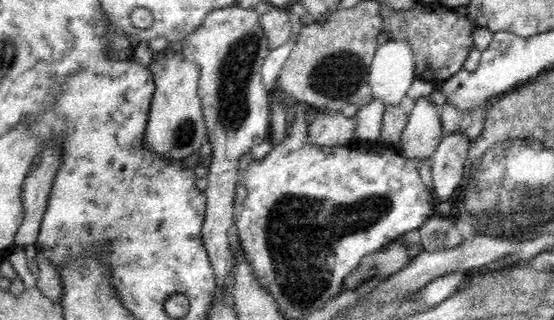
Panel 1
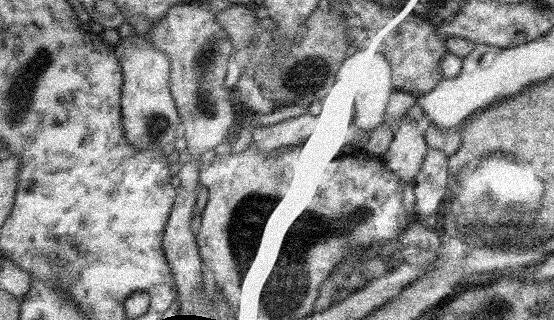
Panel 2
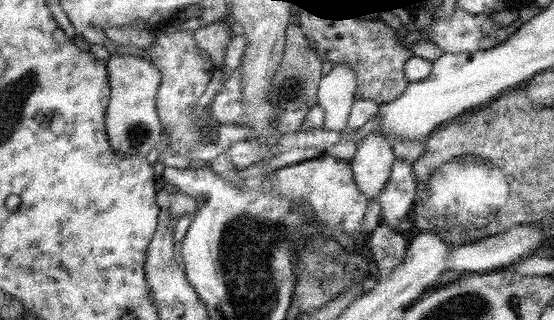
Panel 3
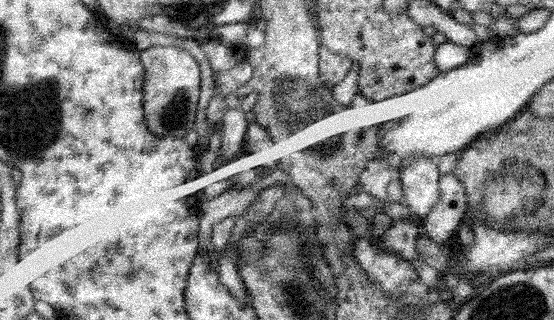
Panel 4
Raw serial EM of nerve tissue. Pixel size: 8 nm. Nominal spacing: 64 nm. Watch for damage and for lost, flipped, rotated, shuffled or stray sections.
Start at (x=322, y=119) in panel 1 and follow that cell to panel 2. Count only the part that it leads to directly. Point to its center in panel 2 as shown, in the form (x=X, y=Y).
(x=287, y=133)

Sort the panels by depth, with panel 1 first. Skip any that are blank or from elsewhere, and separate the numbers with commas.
1, 2, 3, 4

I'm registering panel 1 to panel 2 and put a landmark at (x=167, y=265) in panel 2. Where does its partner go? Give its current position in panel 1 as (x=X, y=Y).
(x=204, y=269)

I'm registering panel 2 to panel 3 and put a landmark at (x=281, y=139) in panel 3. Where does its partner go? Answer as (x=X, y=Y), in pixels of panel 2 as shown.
(x=294, y=124)

